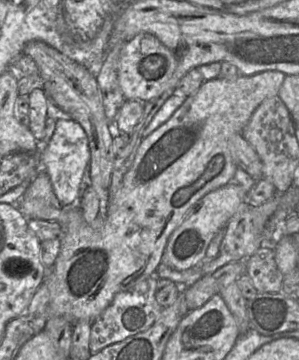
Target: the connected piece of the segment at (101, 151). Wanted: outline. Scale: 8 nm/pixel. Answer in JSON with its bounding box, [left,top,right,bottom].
[23,40,115,188]

